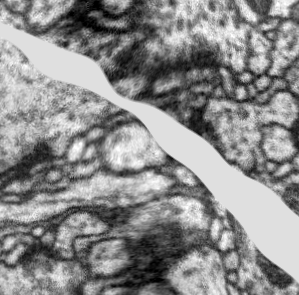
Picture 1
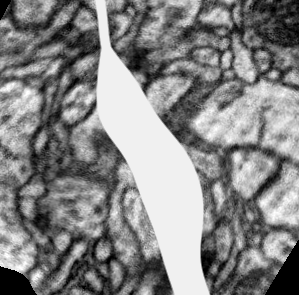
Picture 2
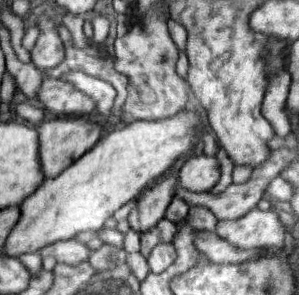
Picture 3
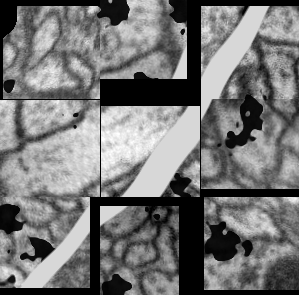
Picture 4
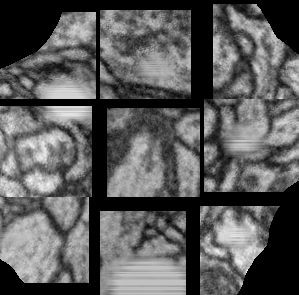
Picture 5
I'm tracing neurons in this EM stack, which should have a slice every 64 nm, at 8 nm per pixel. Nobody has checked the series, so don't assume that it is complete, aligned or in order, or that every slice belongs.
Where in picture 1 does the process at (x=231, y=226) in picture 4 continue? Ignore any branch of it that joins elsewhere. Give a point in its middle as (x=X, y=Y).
(x=260, y=44)

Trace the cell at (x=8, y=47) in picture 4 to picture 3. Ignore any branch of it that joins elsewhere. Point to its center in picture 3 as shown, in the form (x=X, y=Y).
(x=8, y=89)

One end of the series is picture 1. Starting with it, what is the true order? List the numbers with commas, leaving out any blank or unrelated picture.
1, 2, 5, 3, 4

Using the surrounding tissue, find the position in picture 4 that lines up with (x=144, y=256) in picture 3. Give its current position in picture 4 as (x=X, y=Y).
(x=117, y=252)

